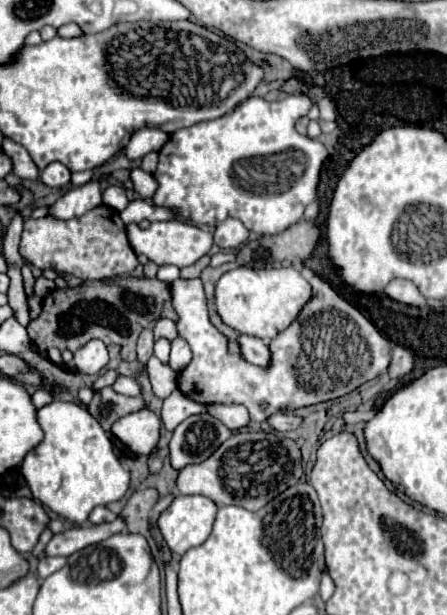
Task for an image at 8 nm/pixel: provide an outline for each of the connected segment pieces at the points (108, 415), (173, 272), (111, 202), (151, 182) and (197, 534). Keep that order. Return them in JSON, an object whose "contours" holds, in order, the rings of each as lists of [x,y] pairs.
{"contours":[[[[103,387],[99,391],[93,391],[93,399],[87,405],[87,411],[99,421],[105,431],[109,431],[117,419],[145,407],[147,403],[143,397],[125,397],[115,393],[111,387]]],[[[161,265],[159,267],[159,273],[157,273],[159,281],[173,283],[177,277],[179,277],[179,267],[175,267],[175,265]]],[[[109,185],[101,195],[103,195],[103,203],[109,205],[109,207],[113,207],[113,209],[117,209],[117,211],[123,211],[129,205],[129,199],[127,199],[123,187]]],[[[133,169],[131,171],[131,181],[133,181],[133,185],[135,185],[135,191],[143,197],[143,199],[149,199],[149,197],[153,197],[153,193],[157,191],[157,181],[155,181],[155,177],[151,175],[151,173],[145,173],[143,169]]],[[[179,495],[175,497],[175,501],[169,505],[167,511],[161,513],[159,517],[159,529],[169,545],[169,549],[173,553],[187,553],[191,547],[197,547],[201,543],[207,541],[207,537],[211,535],[211,527],[213,527],[213,521],[215,521],[215,515],[217,515],[217,505],[207,499],[207,497],[201,497],[201,495]]]]}

